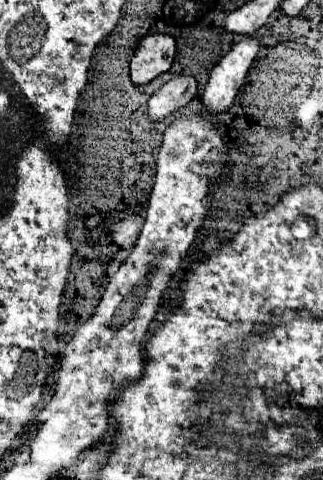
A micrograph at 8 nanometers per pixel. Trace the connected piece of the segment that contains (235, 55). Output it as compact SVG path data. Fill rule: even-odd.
M245 36L219 60L219 64L209 74L209 82L205 84L201 96L209 112L223 112L233 104L261 48L263 44L259 40L255 40L253 36Z

